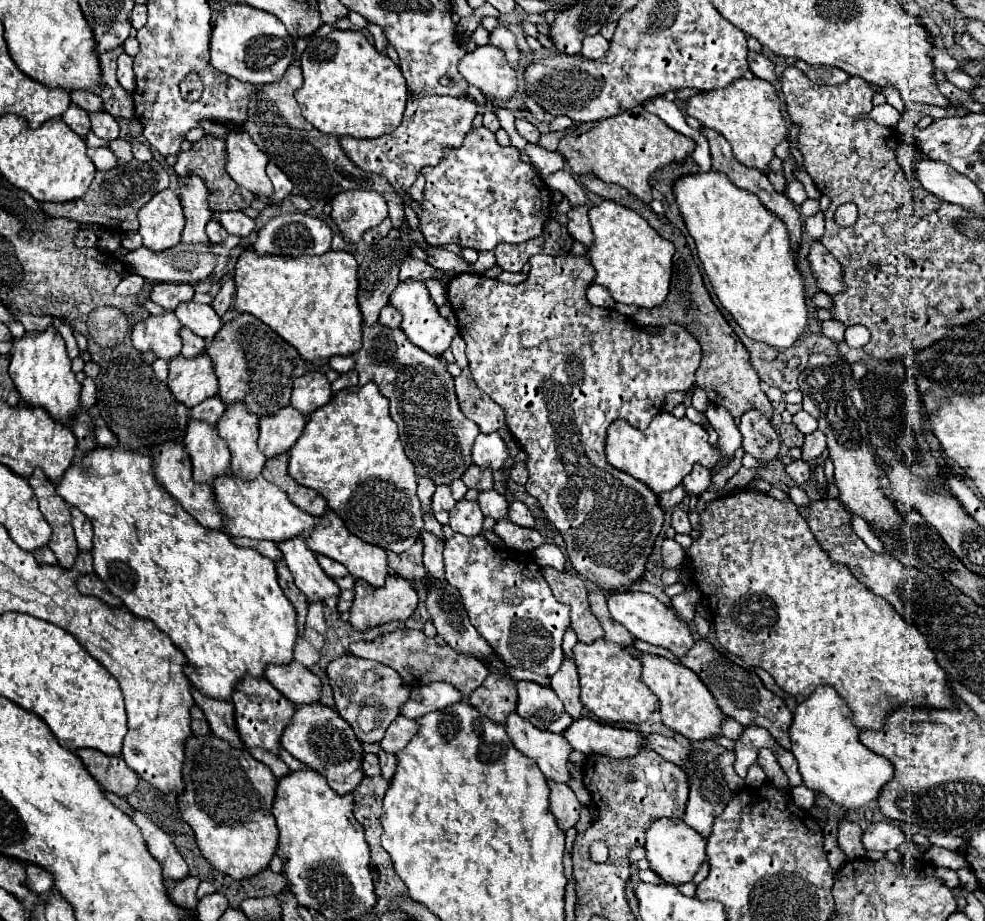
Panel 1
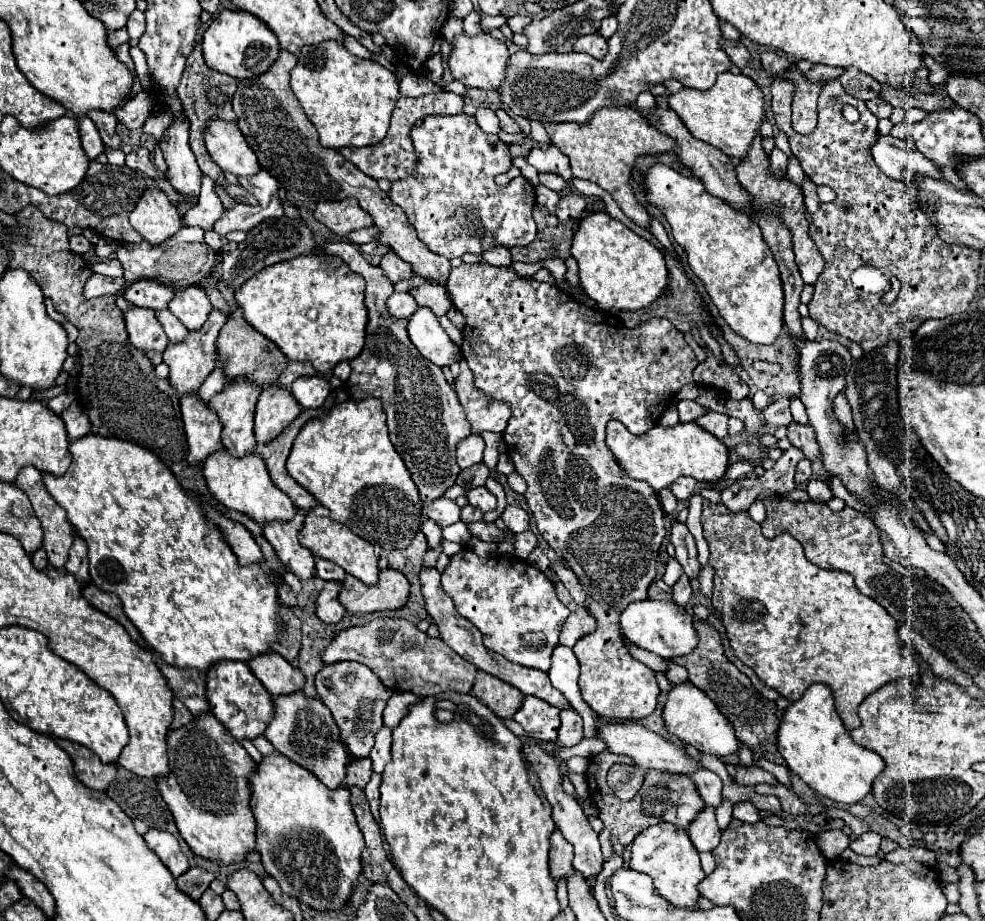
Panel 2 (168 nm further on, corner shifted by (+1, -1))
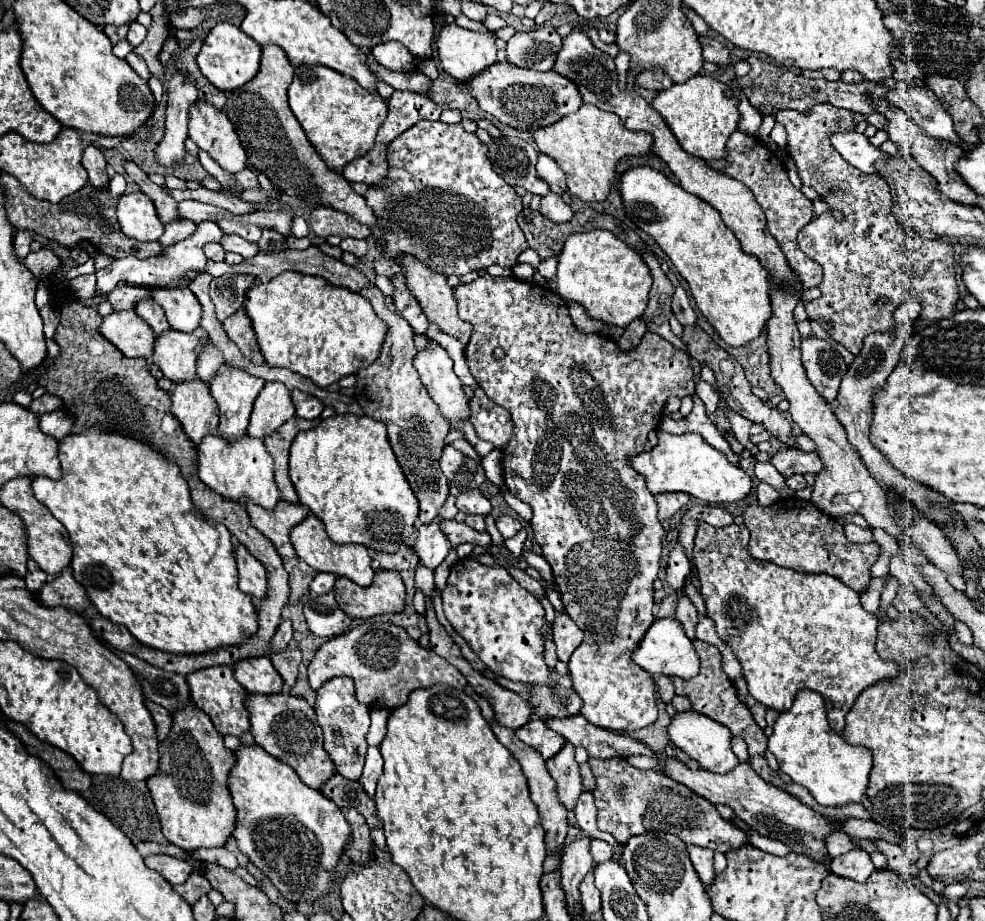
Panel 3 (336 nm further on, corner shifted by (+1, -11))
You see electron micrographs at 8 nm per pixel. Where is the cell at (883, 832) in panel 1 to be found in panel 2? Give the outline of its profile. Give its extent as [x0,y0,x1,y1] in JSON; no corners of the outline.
[849,831,881,855]

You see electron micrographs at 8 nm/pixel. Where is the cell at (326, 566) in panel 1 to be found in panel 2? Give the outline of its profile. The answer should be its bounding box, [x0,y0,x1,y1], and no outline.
[315,559,345,581]

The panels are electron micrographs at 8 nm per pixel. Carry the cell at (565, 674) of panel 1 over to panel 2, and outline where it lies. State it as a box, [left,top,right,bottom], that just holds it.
[557,709,583,747]

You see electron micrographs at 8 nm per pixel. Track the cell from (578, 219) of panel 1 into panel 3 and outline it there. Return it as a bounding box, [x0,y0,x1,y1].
[541,193,573,223]

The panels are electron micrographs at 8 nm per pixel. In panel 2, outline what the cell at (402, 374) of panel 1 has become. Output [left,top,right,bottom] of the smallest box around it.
[325,241,471,501]

